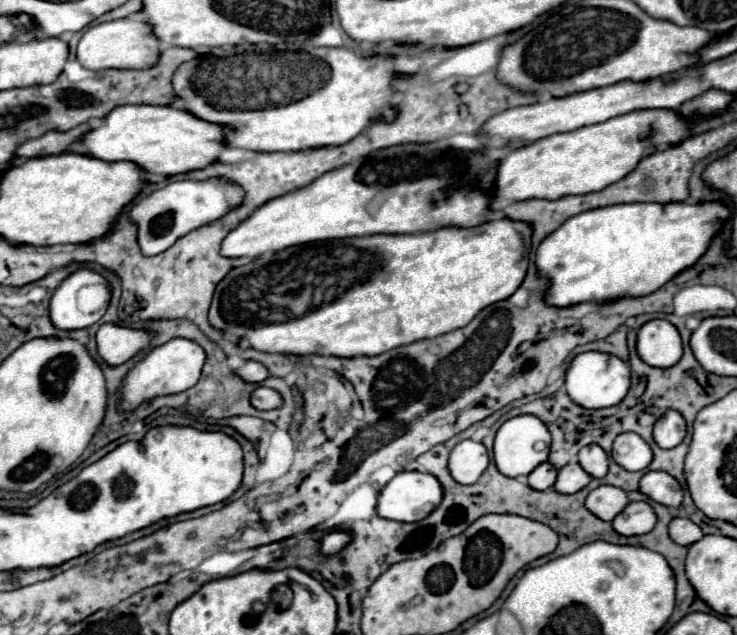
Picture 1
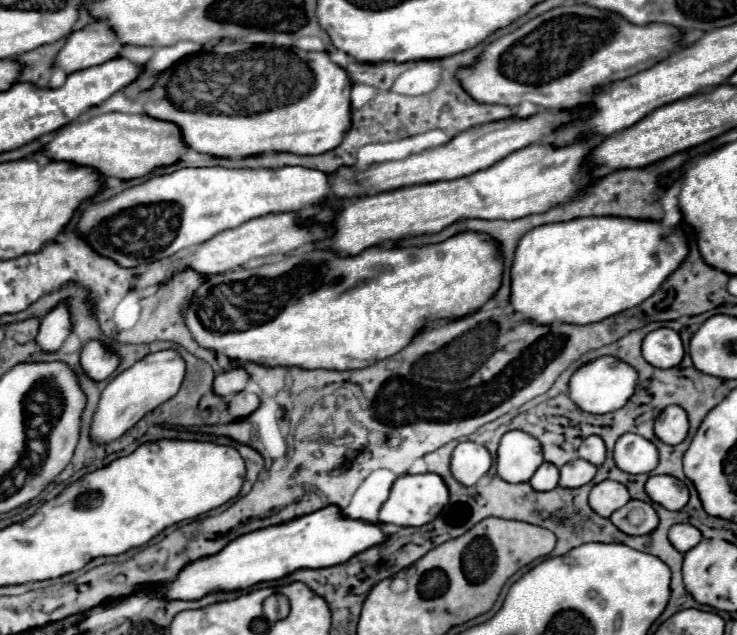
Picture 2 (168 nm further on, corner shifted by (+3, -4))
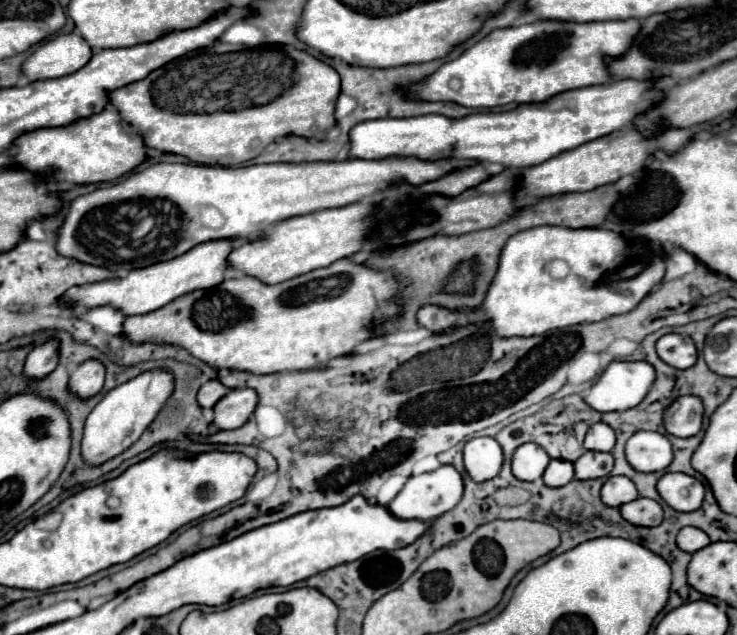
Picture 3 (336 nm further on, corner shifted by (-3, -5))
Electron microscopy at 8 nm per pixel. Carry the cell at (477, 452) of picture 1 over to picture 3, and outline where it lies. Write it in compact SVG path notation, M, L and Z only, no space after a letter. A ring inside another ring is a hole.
M474 437L464 445L464 467L478 483L496 477L502 459L502 449L492 437Z

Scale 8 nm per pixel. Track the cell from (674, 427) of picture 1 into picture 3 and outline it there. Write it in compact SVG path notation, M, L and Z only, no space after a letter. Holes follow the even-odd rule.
M678 397L664 411L664 427L674 437L692 437L702 427L702 401L698 397Z

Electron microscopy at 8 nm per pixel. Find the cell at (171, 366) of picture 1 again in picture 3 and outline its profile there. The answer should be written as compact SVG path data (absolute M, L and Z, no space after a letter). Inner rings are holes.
M166 369L144 371L138 377L110 389L104 399L92 409L86 419L84 439L82 439L82 457L90 465L100 465L124 449L128 449L144 429L154 421L158 411L164 407L168 397L174 393L174 375Z

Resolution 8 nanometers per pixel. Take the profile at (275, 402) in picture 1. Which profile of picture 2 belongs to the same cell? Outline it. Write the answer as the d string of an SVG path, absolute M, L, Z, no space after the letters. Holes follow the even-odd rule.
M238 392L228 400L228 412L234 418L248 418L260 406L260 398L252 392Z

